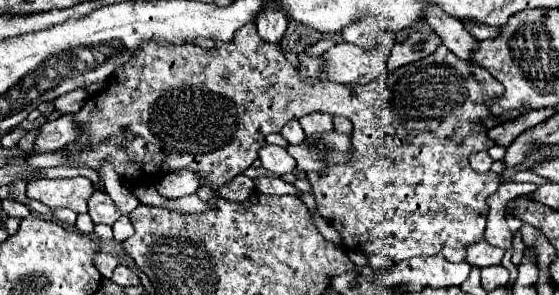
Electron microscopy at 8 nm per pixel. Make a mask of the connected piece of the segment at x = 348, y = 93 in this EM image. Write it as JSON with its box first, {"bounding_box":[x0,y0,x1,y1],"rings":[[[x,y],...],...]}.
{"bounding_box":[58,24,504,262],"rings":[[[246,24],[242,30],[236,32],[236,38],[230,44],[218,44],[216,50],[204,50],[196,44],[184,44],[182,48],[162,48],[162,44],[146,44],[146,48],[142,48],[142,52],[138,52],[138,56],[134,56],[134,60],[130,60],[130,64],[126,64],[124,68],[119,68],[111,79],[114,80],[112,88],[104,88],[100,94],[90,96],[86,100],[86,104],[82,106],[82,110],[74,114],[74,122],[82,128],[82,134],[78,136],[78,140],[74,140],[72,144],[58,150],[58,154],[66,156],[76,166],[86,166],[86,168],[92,168],[100,174],[104,162],[110,162],[114,166],[116,174],[126,184],[134,184],[134,180],[146,182],[150,178],[160,180],[162,176],[166,176],[166,172],[192,170],[198,178],[204,180],[204,186],[218,190],[220,186],[228,184],[234,176],[242,174],[246,168],[252,166],[252,162],[258,158],[260,146],[264,146],[265,136],[270,133],[279,133],[288,120],[302,118],[310,112],[330,112],[334,116],[346,116],[354,124],[352,158],[344,166],[332,166],[332,168],[322,170],[322,172],[310,172],[308,182],[312,184],[314,198],[316,198],[316,204],[318,204],[318,212],[326,218],[326,222],[330,226],[334,226],[338,230],[346,248],[350,248],[350,250],[356,248],[356,250],[366,252],[366,254],[378,254],[380,252],[380,254],[390,256],[394,262],[400,262],[400,260],[406,260],[406,258],[412,258],[412,256],[434,256],[434,254],[442,254],[450,262],[462,262],[466,258],[466,248],[484,238],[486,214],[488,214],[486,196],[494,194],[494,190],[500,184],[500,176],[498,174],[478,174],[470,168],[468,160],[470,160],[470,154],[474,154],[478,150],[488,150],[490,146],[494,146],[494,140],[488,138],[488,128],[482,124],[482,118],[490,116],[490,104],[488,102],[492,100],[494,94],[502,96],[504,88],[502,88],[502,84],[498,84],[498,80],[486,68],[470,64],[466,60],[458,60],[446,46],[440,46],[434,54],[430,54],[422,60],[416,60],[414,64],[406,64],[406,66],[390,72],[384,82],[374,80],[374,82],[364,84],[364,86],[358,86],[358,84],[342,86],[342,84],[334,84],[334,82],[328,82],[328,80],[314,80],[312,84],[308,84],[302,78],[302,74],[298,74],[298,70],[286,60],[286,56],[280,48],[274,48],[274,44],[266,44],[264,40],[260,40],[254,24]]]}

